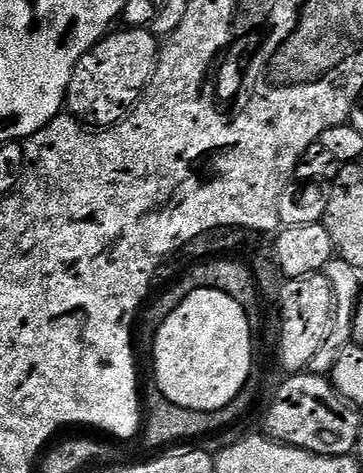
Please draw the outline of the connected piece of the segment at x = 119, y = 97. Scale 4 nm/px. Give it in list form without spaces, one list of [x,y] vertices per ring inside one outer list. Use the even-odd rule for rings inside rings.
[[[121,28],[121,31],[110,32],[93,45],[79,60],[71,76],[67,95],[67,110],[72,117],[82,124],[93,128],[108,128],[117,125],[122,118],[128,118],[133,107],[141,101],[144,93],[153,81],[153,73],[159,61],[159,38],[145,28]]]

